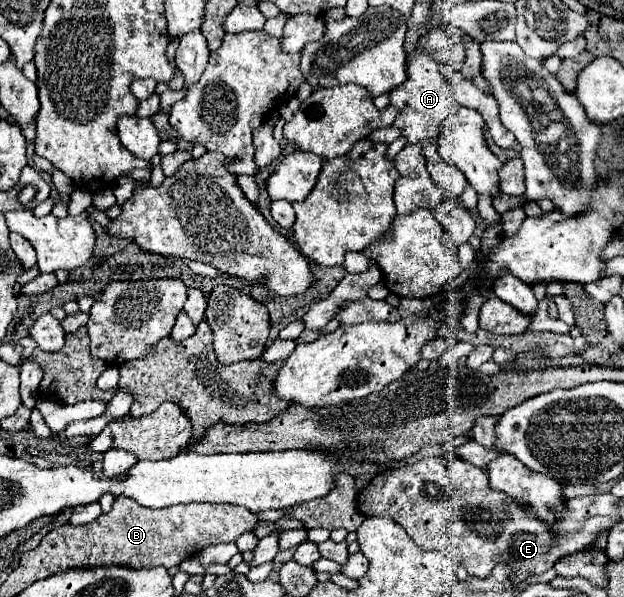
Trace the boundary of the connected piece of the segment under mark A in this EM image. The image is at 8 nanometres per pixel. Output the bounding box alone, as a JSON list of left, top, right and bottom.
[391,45,459,145]

